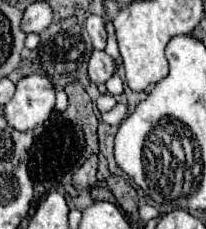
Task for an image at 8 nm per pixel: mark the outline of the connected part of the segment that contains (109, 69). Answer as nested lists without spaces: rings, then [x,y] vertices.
[[[93,51],[87,69],[89,69],[89,79],[99,85],[105,83],[115,73],[115,63],[105,51]]]

